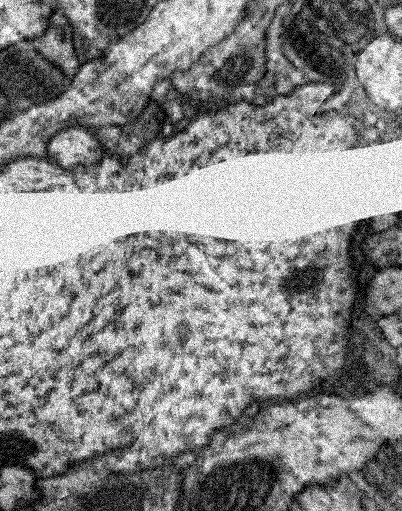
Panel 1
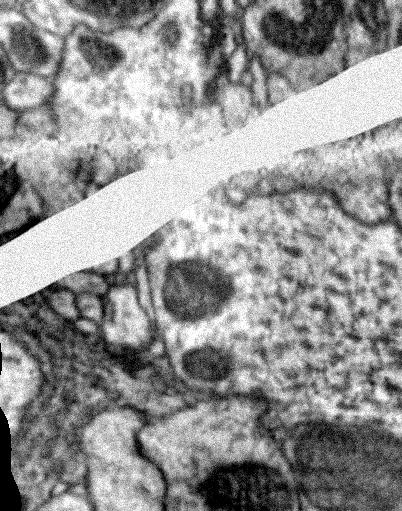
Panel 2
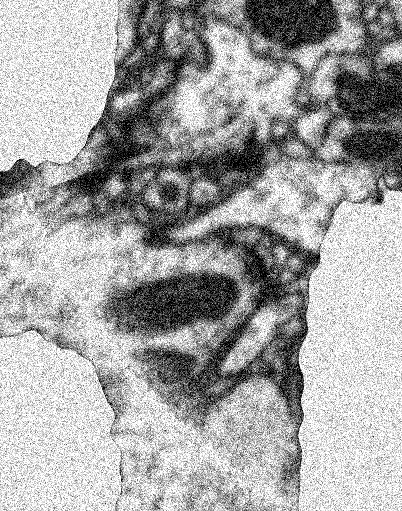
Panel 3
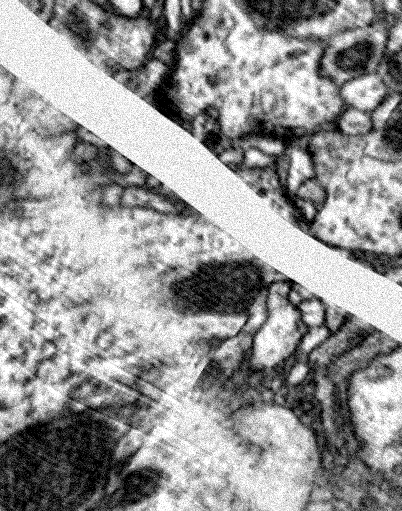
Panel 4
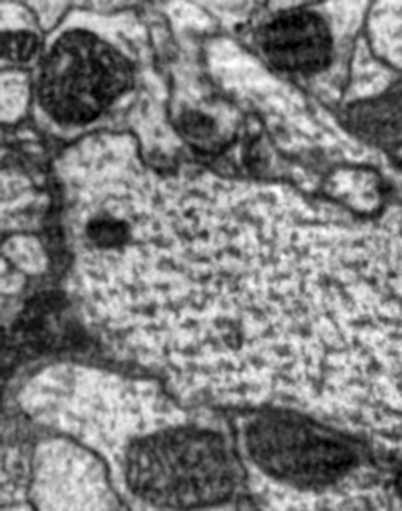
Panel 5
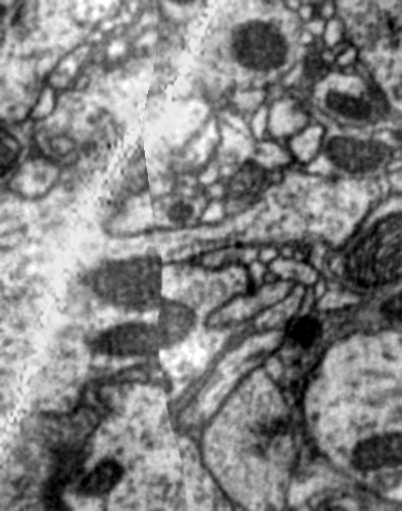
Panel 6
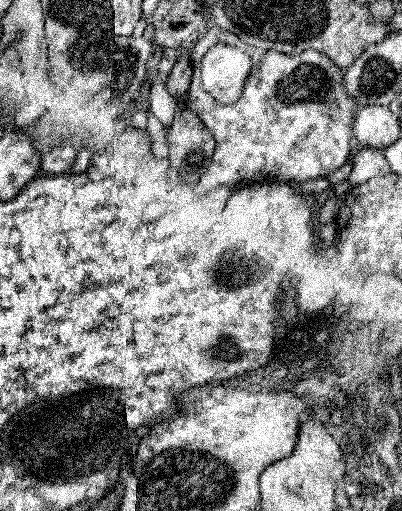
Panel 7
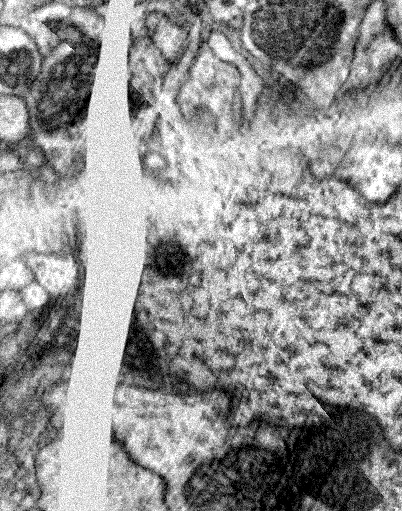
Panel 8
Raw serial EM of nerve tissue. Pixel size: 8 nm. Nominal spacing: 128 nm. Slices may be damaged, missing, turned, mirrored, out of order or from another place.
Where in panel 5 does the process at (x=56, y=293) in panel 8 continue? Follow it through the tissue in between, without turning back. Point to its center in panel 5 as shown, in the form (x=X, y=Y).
(x=25, y=251)

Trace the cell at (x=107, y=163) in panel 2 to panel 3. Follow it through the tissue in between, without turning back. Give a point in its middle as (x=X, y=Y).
(x=249, y=237)

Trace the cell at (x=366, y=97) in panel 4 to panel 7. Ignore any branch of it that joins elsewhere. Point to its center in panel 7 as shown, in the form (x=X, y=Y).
(x=375, y=127)

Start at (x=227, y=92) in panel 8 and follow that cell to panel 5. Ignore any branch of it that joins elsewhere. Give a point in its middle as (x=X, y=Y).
(x=211, y=121)

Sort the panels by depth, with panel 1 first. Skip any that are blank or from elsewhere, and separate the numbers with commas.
1, 5, 8, 7, 2, 4, 3, 6

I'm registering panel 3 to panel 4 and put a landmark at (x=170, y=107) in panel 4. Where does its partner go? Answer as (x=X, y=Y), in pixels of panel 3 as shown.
(x=166, y=131)

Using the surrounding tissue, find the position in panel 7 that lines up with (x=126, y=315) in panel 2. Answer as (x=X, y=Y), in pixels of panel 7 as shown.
(x=299, y=293)

